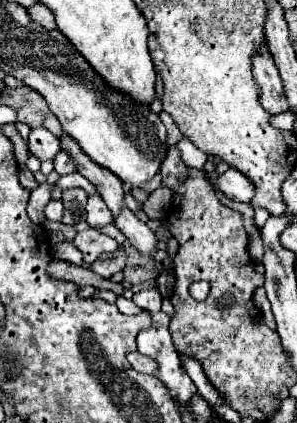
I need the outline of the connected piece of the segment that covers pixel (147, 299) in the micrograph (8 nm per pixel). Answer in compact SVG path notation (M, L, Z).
M157 287L143 289L133 295L133 303L145 311L159 311L161 309L161 295Z

